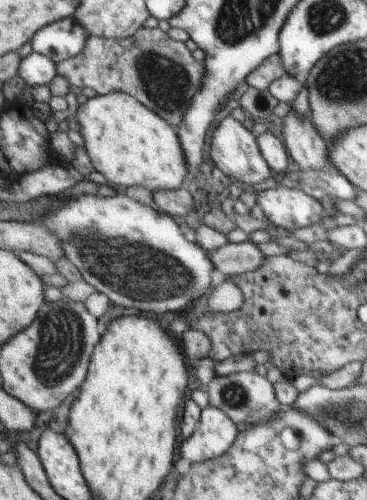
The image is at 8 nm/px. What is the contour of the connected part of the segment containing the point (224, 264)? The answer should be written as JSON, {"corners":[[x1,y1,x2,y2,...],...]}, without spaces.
{"corners":[[250,239,240,243,228,242,220,249,208,251,208,257,214,265,217,278,229,278,252,272,262,267,262,263,268,259]]}

